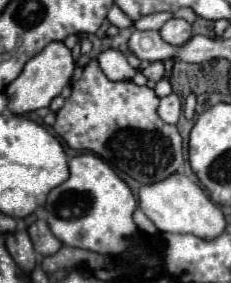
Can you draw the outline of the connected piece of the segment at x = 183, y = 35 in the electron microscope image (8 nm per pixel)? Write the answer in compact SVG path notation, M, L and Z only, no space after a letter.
M169 19L159 33L169 45L185 45L191 37L191 25L183 19Z

